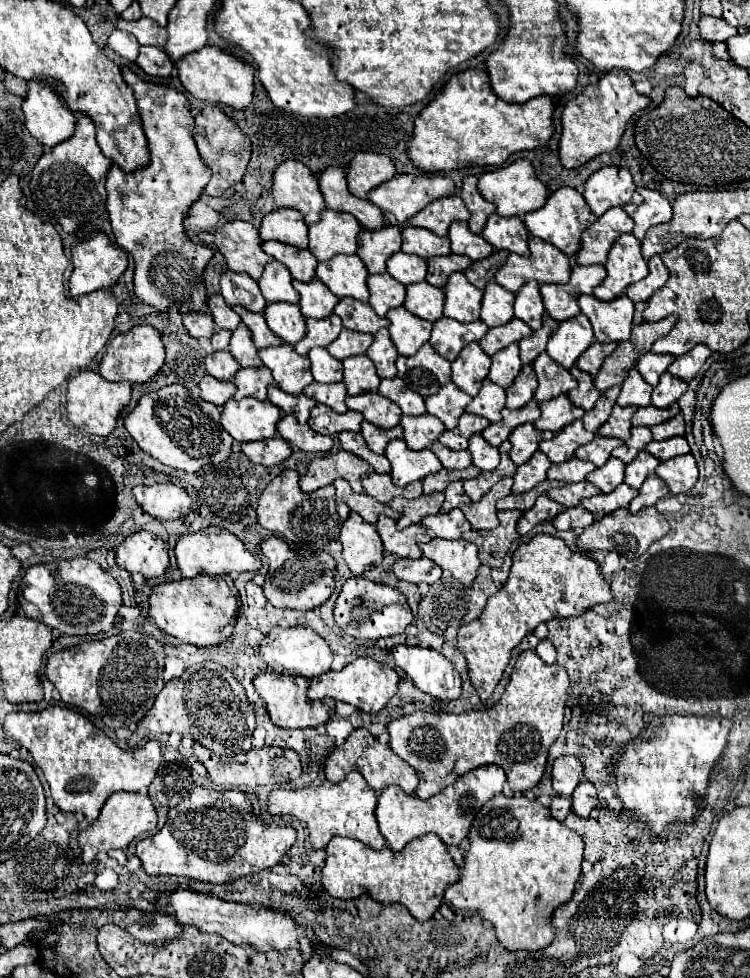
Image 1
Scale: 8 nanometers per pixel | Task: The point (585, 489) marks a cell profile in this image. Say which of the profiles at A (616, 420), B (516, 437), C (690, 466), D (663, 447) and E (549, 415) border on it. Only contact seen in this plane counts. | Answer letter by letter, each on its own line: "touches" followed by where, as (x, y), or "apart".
A: apart
B: apart
C: apart
D: apart
E: apart

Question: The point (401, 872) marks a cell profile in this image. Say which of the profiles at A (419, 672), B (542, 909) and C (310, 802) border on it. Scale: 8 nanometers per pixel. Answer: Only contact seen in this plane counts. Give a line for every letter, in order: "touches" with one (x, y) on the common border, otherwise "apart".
A: apart
B: touches (451, 884)
C: touches (356, 840)

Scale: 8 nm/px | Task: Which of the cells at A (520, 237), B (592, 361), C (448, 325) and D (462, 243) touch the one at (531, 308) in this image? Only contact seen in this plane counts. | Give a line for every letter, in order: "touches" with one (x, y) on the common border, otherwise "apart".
A: apart
B: apart
C: apart
D: apart

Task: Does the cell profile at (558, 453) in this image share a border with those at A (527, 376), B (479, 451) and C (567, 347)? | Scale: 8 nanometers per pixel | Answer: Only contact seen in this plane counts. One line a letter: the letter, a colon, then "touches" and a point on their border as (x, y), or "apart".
A: apart
B: apart
C: apart

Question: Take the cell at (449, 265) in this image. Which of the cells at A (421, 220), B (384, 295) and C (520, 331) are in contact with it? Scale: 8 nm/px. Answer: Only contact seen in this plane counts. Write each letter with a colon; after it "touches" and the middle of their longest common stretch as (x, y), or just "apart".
A: apart
B: apart
C: apart

